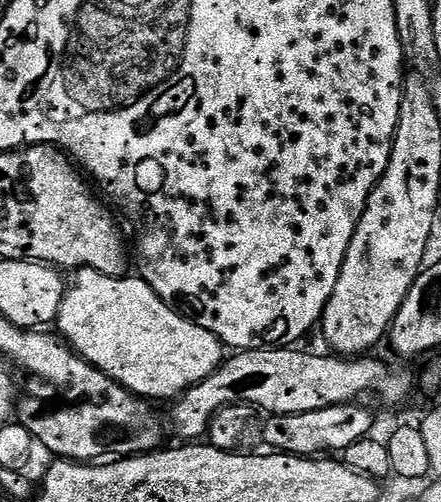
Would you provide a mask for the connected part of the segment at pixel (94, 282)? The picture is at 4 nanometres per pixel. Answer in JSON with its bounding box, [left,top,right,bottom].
[58,268,226,401]

